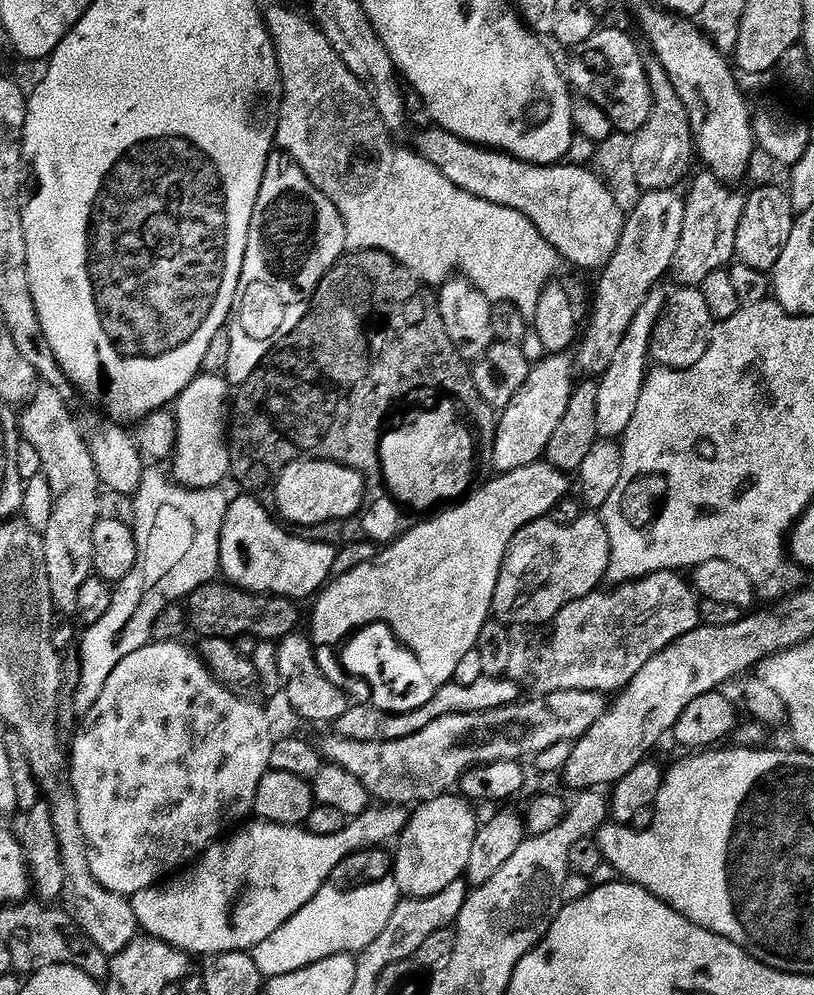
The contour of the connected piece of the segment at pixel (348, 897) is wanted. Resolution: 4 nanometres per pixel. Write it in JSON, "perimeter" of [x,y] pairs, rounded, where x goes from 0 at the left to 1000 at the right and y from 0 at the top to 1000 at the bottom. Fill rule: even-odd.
{"perimeter":[[[482,882],[424,896],[419,892],[399,890],[386,904],[376,907],[376,911],[371,911],[371,915],[366,915],[366,919],[361,919],[361,923],[353,925],[345,933],[337,935],[337,939],[332,939],[332,943],[327,943],[327,947],[318,949],[308,958],[308,963],[317,971],[321,982],[333,983],[346,979],[361,979],[361,975],[371,975],[407,961],[441,959],[450,951],[455,951],[455,947],[459,947],[459,943],[464,943],[464,939],[469,939],[469,935],[474,935],[474,927],[479,927],[493,904],[491,892]]]}

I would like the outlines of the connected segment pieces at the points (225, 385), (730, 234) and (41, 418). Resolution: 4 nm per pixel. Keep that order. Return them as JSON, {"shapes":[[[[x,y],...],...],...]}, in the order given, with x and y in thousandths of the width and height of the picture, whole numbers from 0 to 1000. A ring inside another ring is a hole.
{"shapes":[[[[242,377],[214,403],[216,448],[209,459],[209,478],[226,490],[269,490],[281,481],[283,386],[275,381],[274,377]]],[[[871,172],[862,175],[850,185],[850,190],[843,193],[840,210],[843,219],[838,219],[838,239],[833,239],[833,251],[826,260],[823,277],[827,277],[835,287],[857,287],[869,276],[893,270],[900,264],[904,256],[904,240],[907,239],[907,223],[912,219],[915,198],[908,197],[893,184],[885,182]]],[[[41,400],[34,403],[29,414],[23,415],[22,430],[29,437],[29,442],[44,453],[44,458],[49,461],[52,476],[61,484],[61,492],[66,501],[66,509],[61,517],[61,529],[52,537],[54,540],[54,560],[57,561],[57,577],[59,578],[59,588],[64,598],[65,608],[79,615],[88,615],[96,605],[96,593],[114,578],[113,562],[115,561],[115,541],[113,534],[118,531],[118,524],[124,522],[123,515],[123,494],[125,487],[118,469],[113,463],[113,452],[106,438],[98,435],[98,430],[88,420],[84,412],[85,407],[72,400],[64,402],[49,402]]]]}

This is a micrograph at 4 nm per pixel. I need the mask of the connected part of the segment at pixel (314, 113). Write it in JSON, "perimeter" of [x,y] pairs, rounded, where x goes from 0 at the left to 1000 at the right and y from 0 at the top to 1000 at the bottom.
{"perimeter":[[[334,8],[330,12],[328,9],[323,13],[324,24],[329,28],[329,33],[342,58],[346,81],[346,95],[342,106],[342,120],[338,127],[339,145],[378,176],[386,188],[415,211],[425,229],[426,250],[429,252],[479,254],[496,269],[501,269],[521,285],[527,287],[544,285],[557,276],[555,271],[563,269],[566,272],[564,274],[571,280],[579,282],[585,289],[592,291],[592,295],[597,295],[600,302],[606,306],[611,304],[631,305],[640,316],[649,322],[655,321],[666,292],[682,278],[679,275],[688,267],[687,253],[683,252],[683,249],[671,243],[660,228],[639,212],[633,212],[627,208],[612,207],[609,204],[597,203],[595,200],[587,200],[586,197],[577,196],[575,193],[558,187],[536,167],[518,160],[515,154],[505,150],[501,152],[496,149],[486,149],[483,143],[485,140],[473,127],[473,124],[469,123],[464,111],[459,111],[451,90],[440,82],[440,78],[435,78],[435,74],[430,74],[425,62],[420,62],[420,58],[413,53],[410,46],[405,46],[405,42],[398,36],[398,33],[388,27],[387,23],[377,15],[373,16],[367,16],[366,13],[357,12],[354,8]]]}

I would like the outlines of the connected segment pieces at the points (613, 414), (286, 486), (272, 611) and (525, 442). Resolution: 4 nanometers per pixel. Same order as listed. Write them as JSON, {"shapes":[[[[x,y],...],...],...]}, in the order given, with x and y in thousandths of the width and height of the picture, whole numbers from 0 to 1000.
{"shapes":[[[[802,291],[784,308],[779,322],[769,332],[754,360],[749,360],[749,368],[735,382],[735,428],[733,439],[762,440],[765,439],[769,428],[774,428],[774,420],[779,420],[779,412],[784,412],[784,400],[789,400],[791,380],[799,370],[799,347],[801,333],[811,319],[811,313],[818,305],[817,294]]],[[[372,461],[356,465],[340,476],[335,489],[340,497],[335,501],[340,518],[351,523],[350,526],[361,525],[366,529],[388,529],[405,523],[420,523],[432,520],[446,512],[451,499],[451,486],[441,471],[425,469],[423,466],[410,465],[408,462]]],[[[262,585],[249,587],[243,593],[238,593],[229,603],[230,630],[242,635],[242,640],[254,641],[258,639],[274,639],[284,641],[290,638],[310,638],[317,644],[338,644],[360,638],[369,627],[369,615],[362,606],[353,599],[332,599],[322,595],[302,595],[297,591],[286,589],[284,586]]],[[[673,356],[670,362],[657,363],[646,380],[643,392],[613,415],[609,443],[604,446],[604,466],[611,475],[641,472],[641,468],[660,465],[672,455],[676,439],[703,399],[705,389],[705,362],[698,356]]]]}

